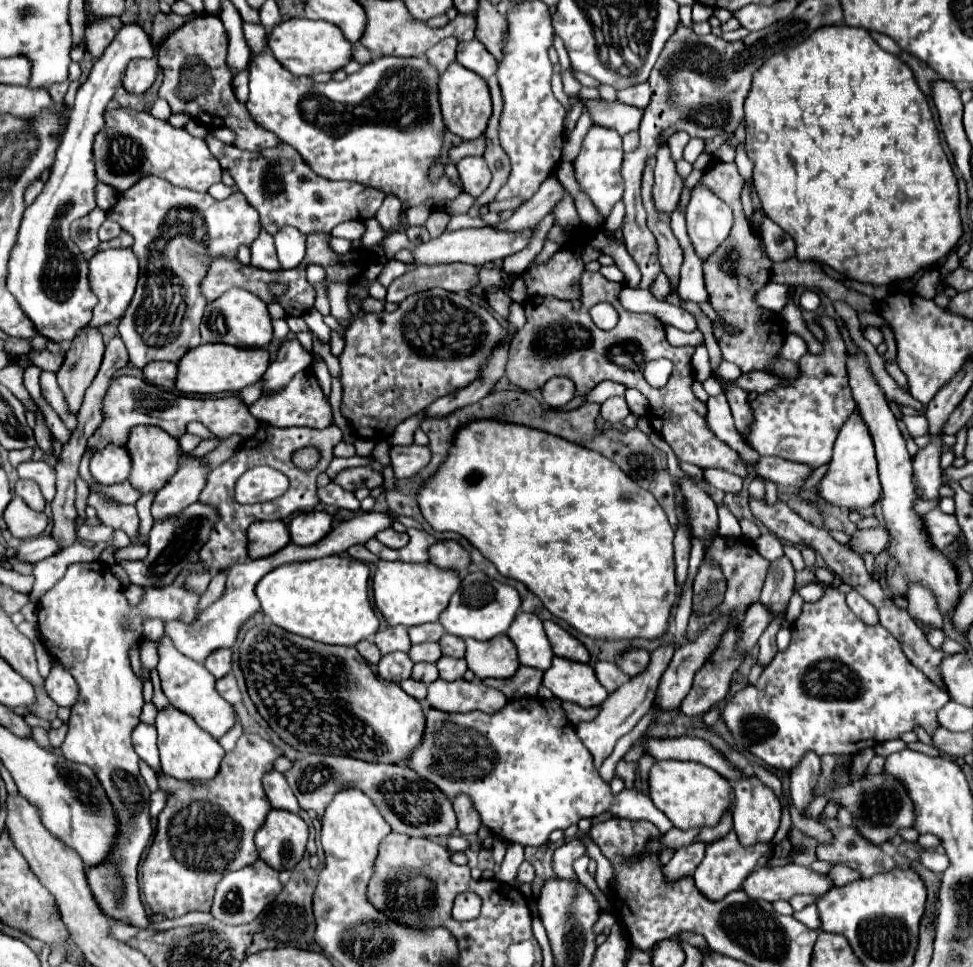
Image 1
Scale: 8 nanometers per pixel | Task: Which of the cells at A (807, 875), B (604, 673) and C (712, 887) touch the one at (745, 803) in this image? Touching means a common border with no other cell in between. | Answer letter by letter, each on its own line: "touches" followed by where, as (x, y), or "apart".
A: apart
B: apart
C: touches (749, 845)

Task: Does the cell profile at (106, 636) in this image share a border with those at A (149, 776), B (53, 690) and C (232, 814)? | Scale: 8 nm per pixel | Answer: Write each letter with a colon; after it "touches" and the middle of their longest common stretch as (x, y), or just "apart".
A: touches (143, 777)
B: touches (72, 676)
C: touches (139, 868)

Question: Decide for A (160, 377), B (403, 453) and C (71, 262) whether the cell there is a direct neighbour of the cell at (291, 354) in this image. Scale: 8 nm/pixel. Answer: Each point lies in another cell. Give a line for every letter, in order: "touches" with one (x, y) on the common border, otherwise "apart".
A: apart
B: apart
C: apart

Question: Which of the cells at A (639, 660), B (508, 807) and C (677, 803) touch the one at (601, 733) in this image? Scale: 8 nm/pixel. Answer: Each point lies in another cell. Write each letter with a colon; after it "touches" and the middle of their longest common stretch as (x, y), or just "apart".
A: touches (644, 669)
B: touches (585, 747)
C: apart

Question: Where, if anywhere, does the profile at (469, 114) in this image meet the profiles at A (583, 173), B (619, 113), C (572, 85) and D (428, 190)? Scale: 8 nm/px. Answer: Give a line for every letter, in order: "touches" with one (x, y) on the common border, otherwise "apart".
A: apart
B: apart
C: apart
D: touches (439, 103)

